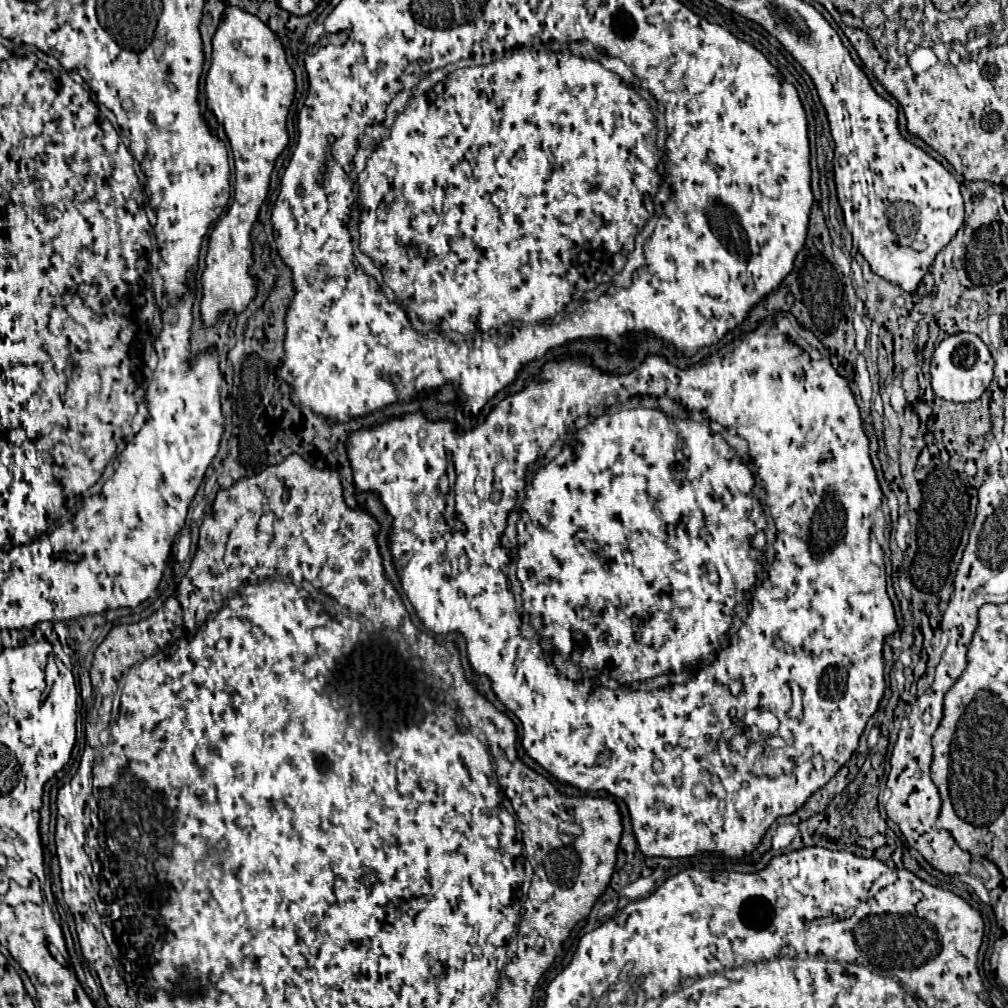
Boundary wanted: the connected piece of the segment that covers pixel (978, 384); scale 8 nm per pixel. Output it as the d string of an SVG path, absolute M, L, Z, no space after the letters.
M960 332L960 334L948 336L940 342L932 358L932 368L930 368L932 390L938 398L948 402L978 400L988 388L988 384L992 382L992 368L994 368L994 360L990 356L990 350L976 334Z

